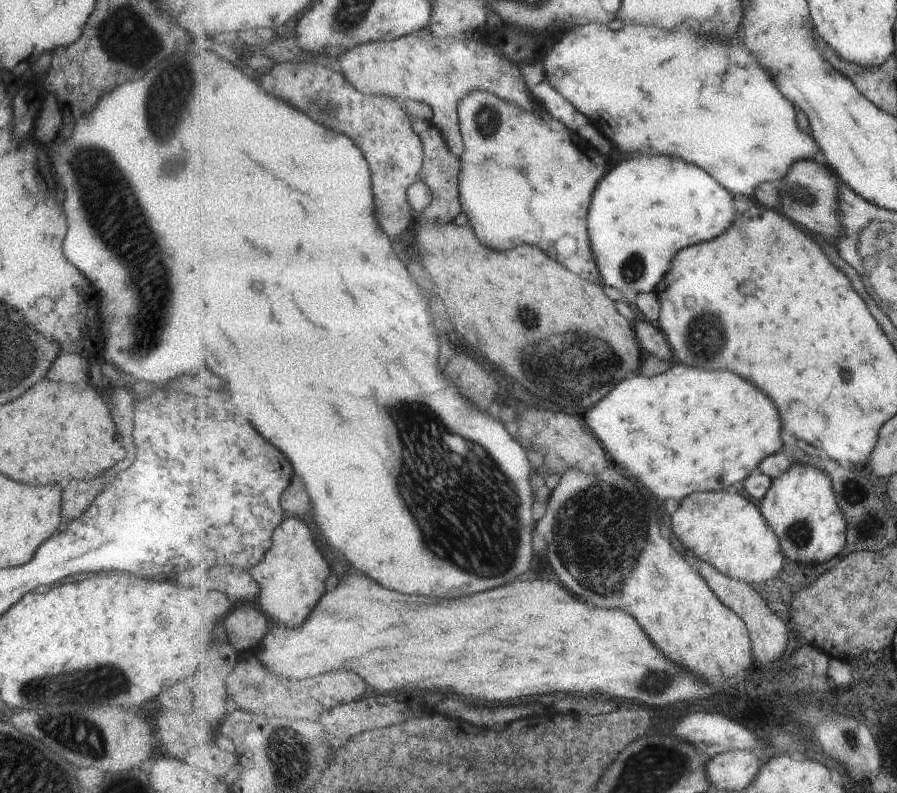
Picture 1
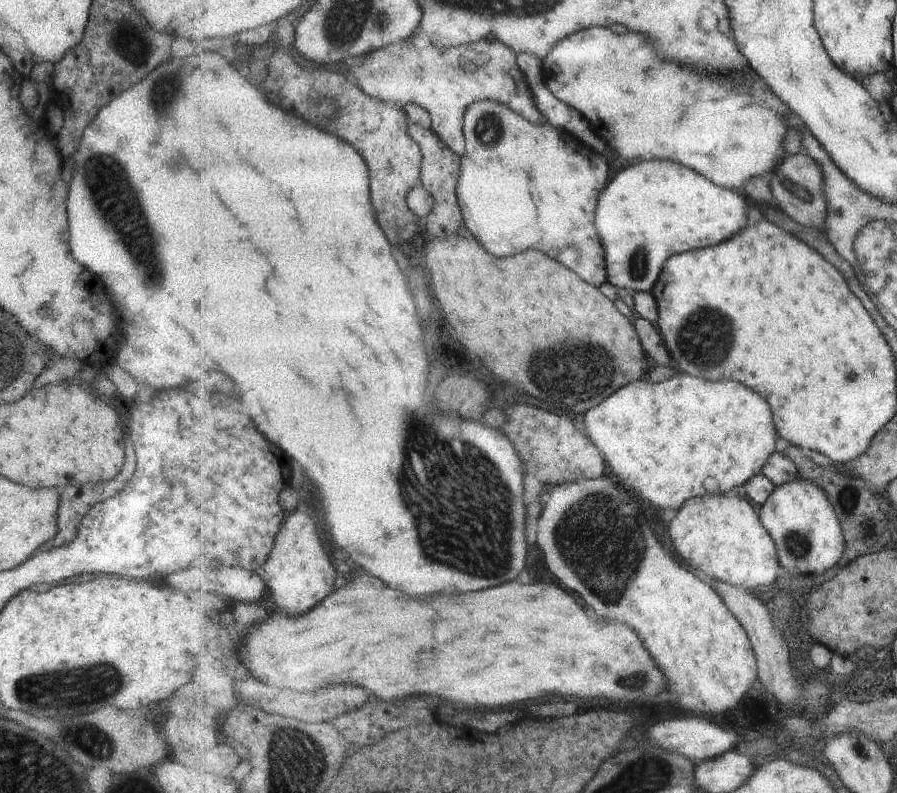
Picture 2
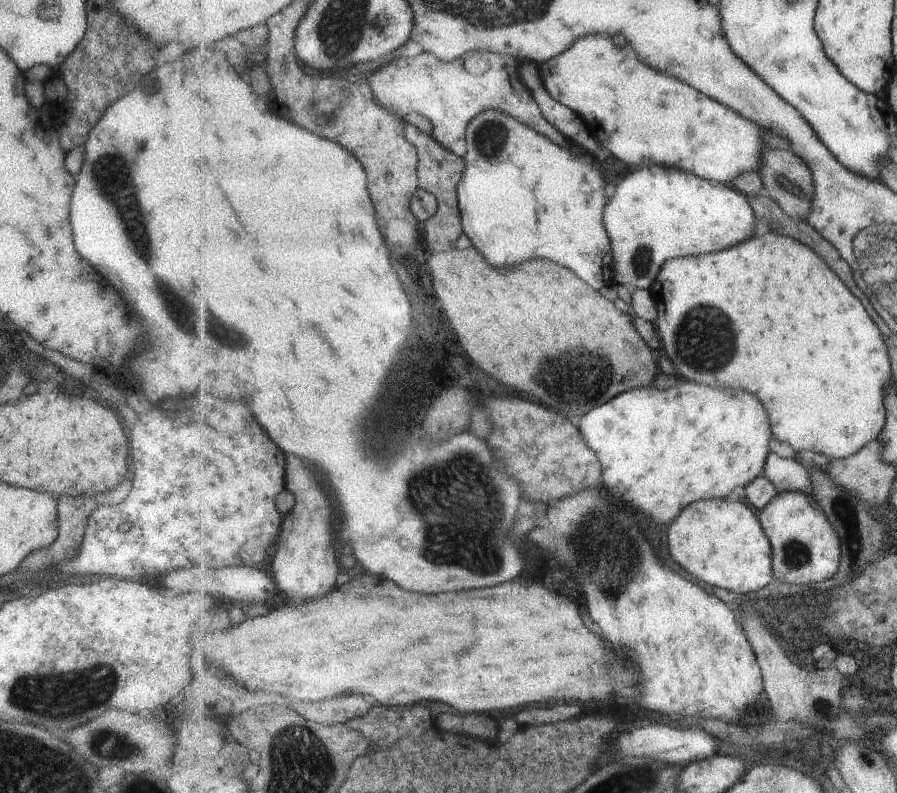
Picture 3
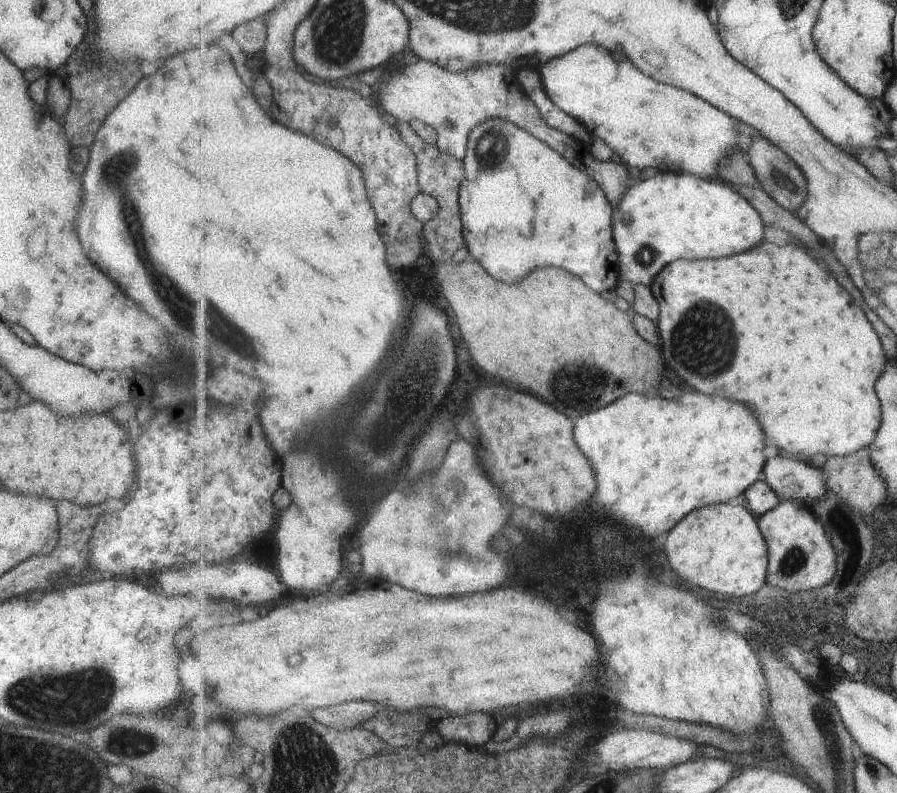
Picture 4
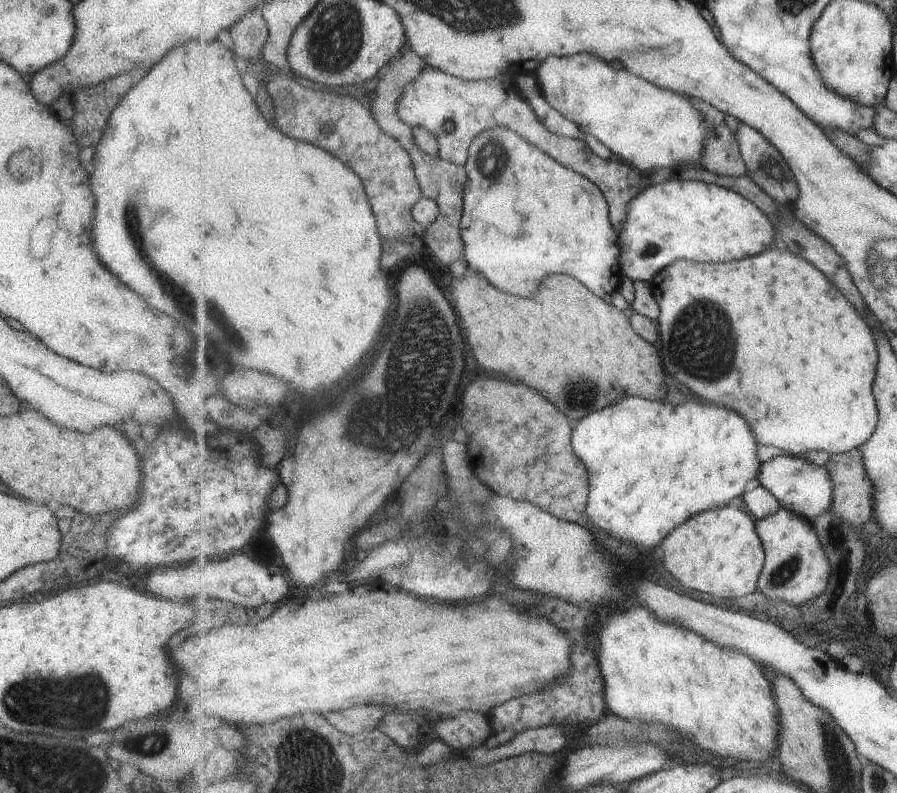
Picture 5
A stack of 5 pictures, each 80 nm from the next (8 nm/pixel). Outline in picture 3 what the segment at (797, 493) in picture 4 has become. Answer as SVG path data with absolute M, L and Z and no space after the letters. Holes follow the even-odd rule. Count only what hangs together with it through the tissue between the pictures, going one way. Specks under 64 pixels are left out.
M771 453L766 462L766 476L779 492L801 491L813 496L813 478L794 458L786 459Z

